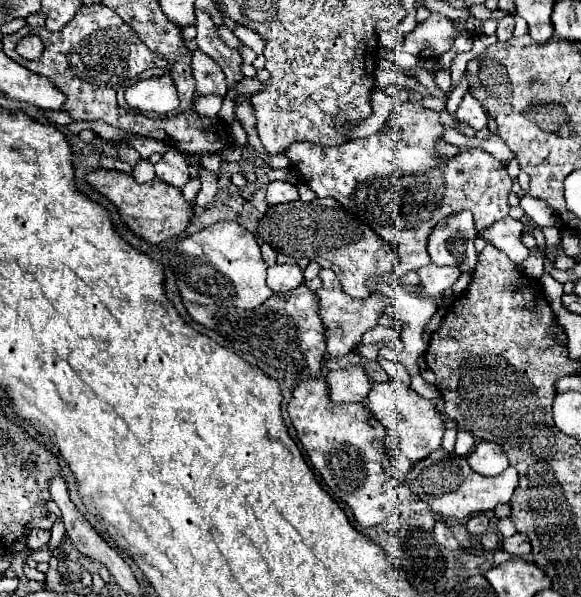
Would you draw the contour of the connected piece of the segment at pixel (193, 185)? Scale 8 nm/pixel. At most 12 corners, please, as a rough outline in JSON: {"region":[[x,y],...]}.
{"region":[[189,180],[181,188],[189,206],[195,206],[201,182]]}

